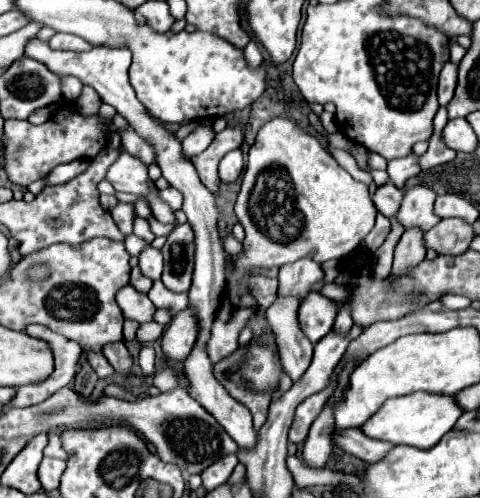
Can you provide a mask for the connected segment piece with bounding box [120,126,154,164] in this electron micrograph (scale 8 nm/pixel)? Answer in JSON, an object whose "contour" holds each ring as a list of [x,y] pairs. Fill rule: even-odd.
{"contour":[[[128,126],[126,130],[122,130],[120,136],[122,136],[122,146],[124,146],[124,150],[126,150],[130,156],[142,160],[144,164],[152,164],[152,162],[154,162],[152,146],[150,146],[144,138],[140,138],[130,126]]]}

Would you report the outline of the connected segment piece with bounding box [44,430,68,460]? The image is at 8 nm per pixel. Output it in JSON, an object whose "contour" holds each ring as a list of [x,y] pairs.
{"contour":[[[52,430],[48,434],[48,446],[44,448],[44,456],[52,456],[52,458],[62,458],[66,460],[66,452],[60,446],[60,430]]]}

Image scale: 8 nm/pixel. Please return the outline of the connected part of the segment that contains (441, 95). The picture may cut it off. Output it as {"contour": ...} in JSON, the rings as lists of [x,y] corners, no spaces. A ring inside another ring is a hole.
{"contour":[[[448,62],[444,64],[442,72],[440,72],[440,82],[438,82],[438,102],[440,106],[448,106],[448,102],[454,96],[454,88],[456,88],[456,76],[458,76],[458,66]]]}

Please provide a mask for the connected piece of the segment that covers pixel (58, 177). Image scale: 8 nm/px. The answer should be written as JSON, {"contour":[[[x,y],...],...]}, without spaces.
{"contour":[[[76,160],[76,162],[60,164],[46,176],[46,184],[50,184],[50,186],[52,184],[66,184],[68,180],[72,180],[74,176],[84,172],[88,168],[88,164],[90,164],[90,160]]]}

